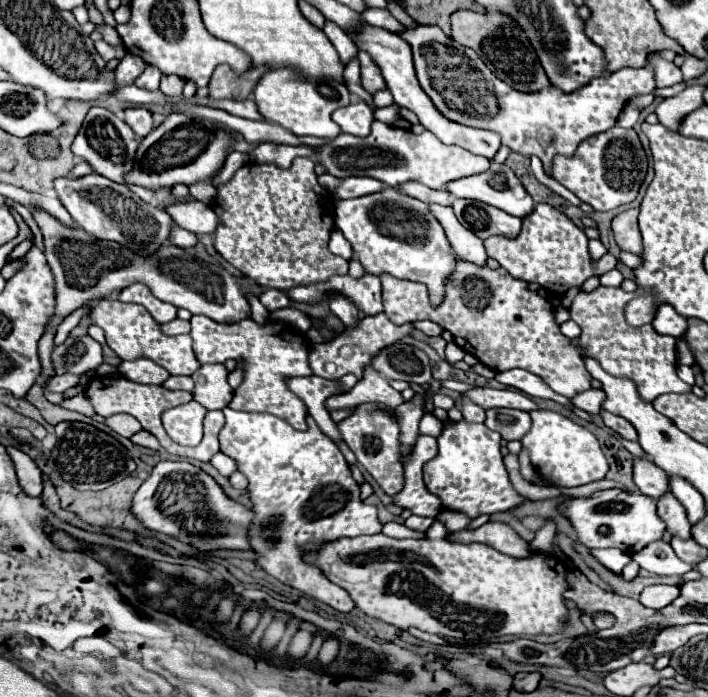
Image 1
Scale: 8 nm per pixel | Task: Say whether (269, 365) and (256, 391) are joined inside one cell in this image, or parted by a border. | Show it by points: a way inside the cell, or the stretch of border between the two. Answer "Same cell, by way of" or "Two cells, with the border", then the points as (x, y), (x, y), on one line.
Same cell, by way of (253, 374), (254, 392)

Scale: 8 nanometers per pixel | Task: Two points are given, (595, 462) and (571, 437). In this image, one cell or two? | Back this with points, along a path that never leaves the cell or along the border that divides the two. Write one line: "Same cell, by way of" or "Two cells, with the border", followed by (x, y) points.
Same cell, by way of (576, 455)

